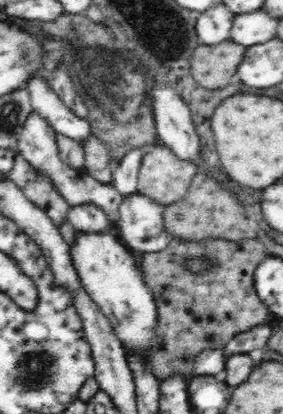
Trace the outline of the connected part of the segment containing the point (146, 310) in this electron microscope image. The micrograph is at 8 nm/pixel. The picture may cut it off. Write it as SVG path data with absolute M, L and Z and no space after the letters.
M78 231L74 241L70 246L71 260L73 260L75 271L81 279L83 288L108 318L112 331L124 346L127 358L131 358L134 362L143 362L148 370L152 370L153 361L149 358L153 354L151 348L157 346L158 305L155 304L154 295L146 285L140 265L133 260L133 256L127 252L127 248L109 232Z

